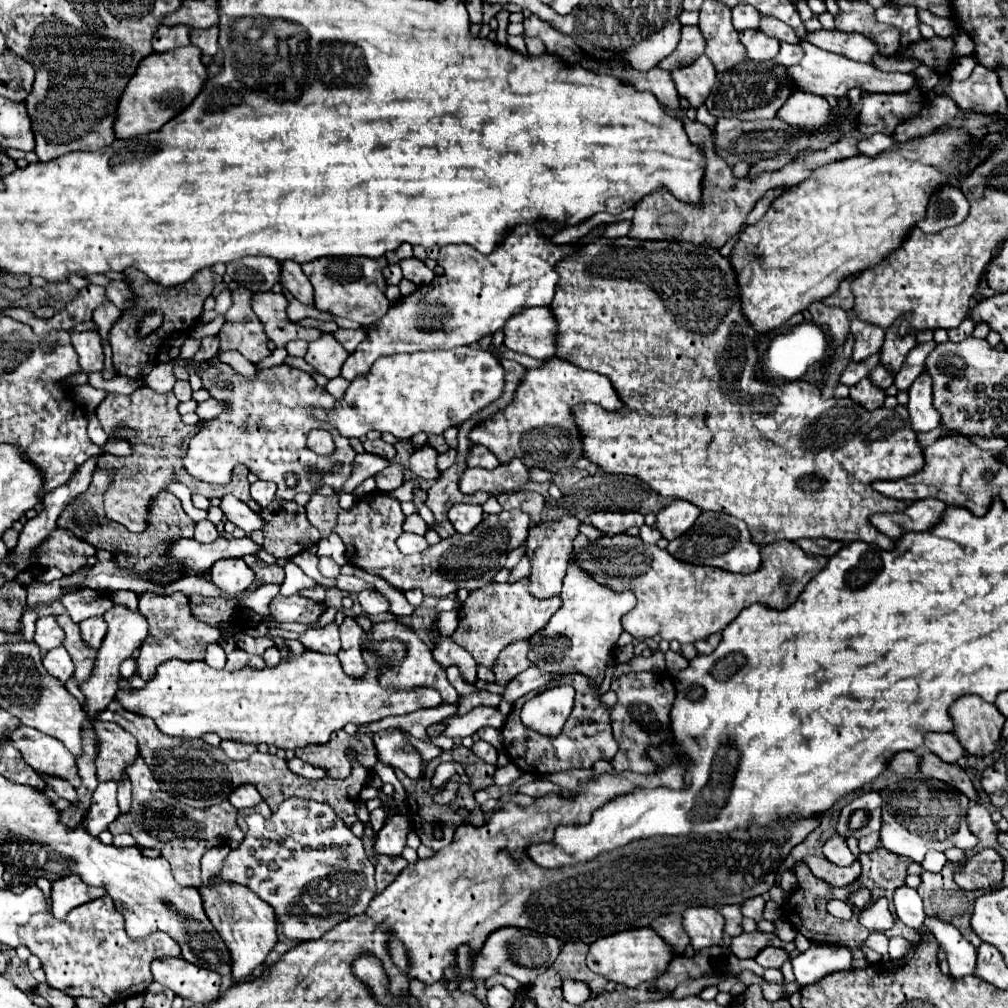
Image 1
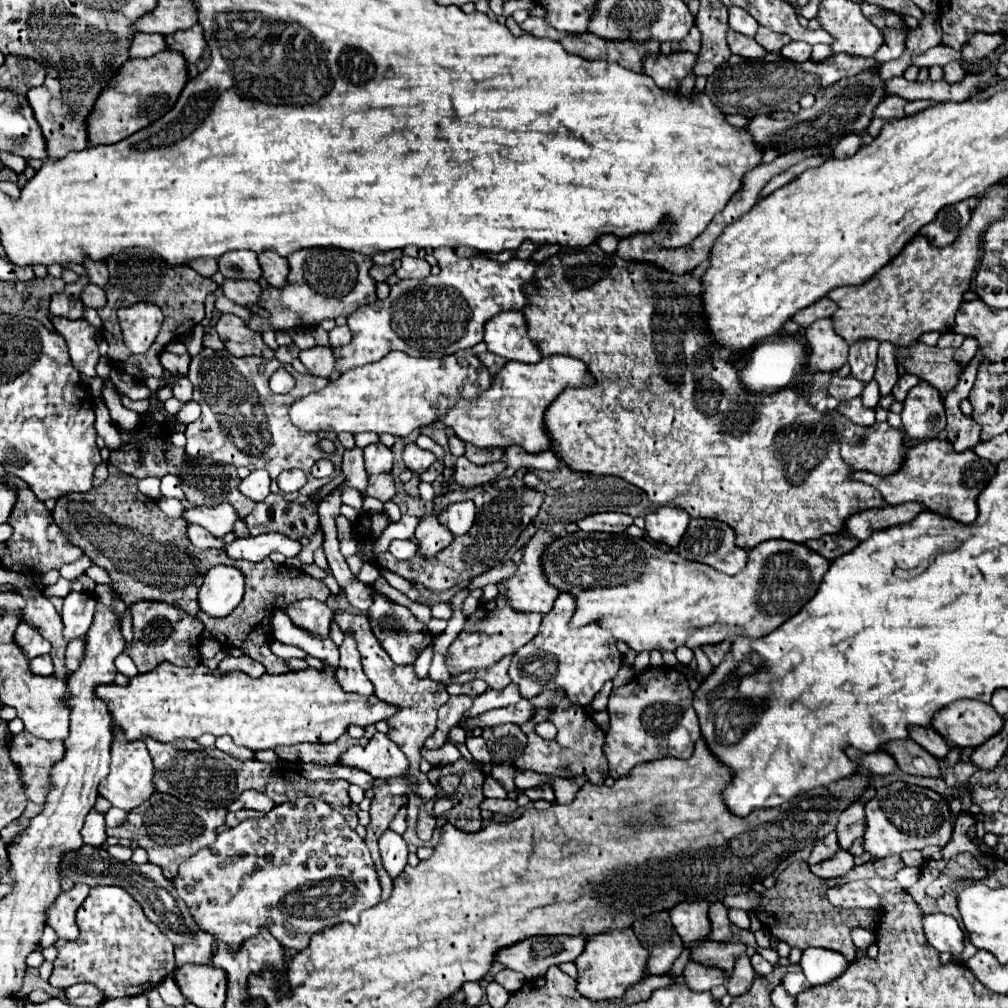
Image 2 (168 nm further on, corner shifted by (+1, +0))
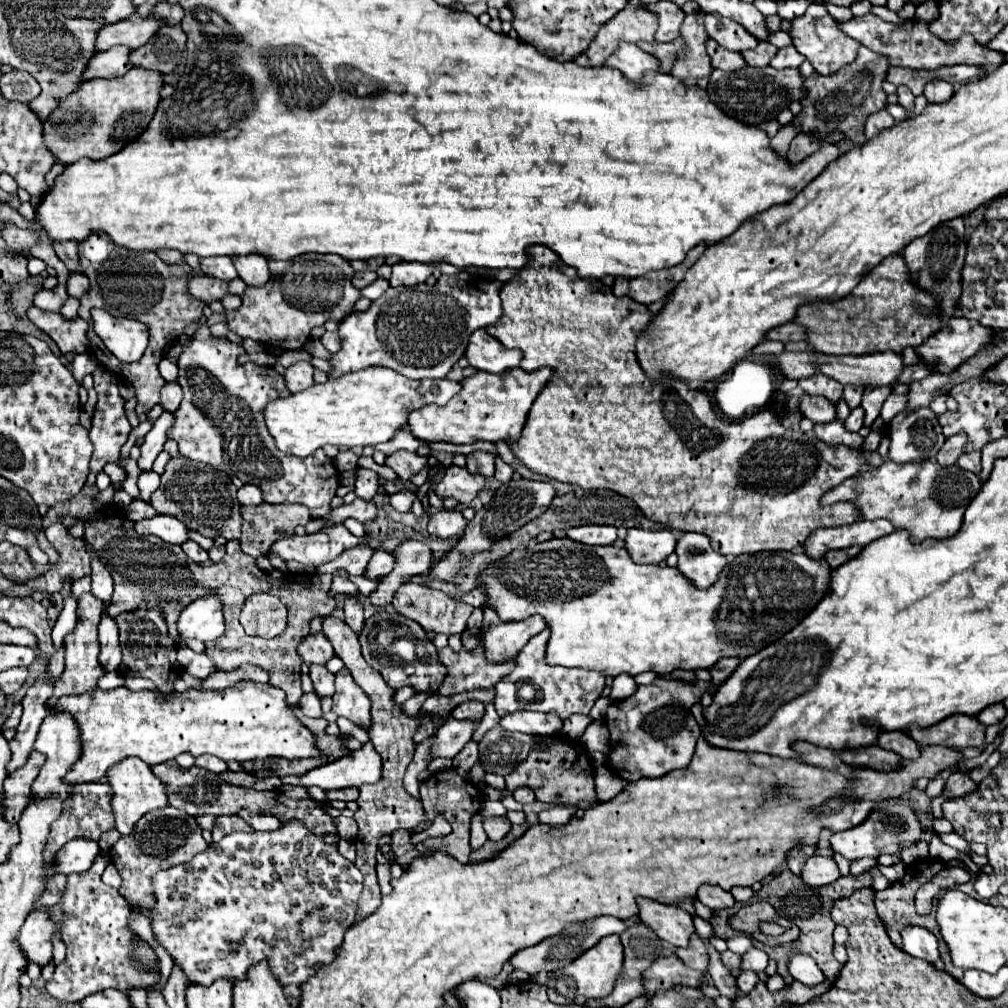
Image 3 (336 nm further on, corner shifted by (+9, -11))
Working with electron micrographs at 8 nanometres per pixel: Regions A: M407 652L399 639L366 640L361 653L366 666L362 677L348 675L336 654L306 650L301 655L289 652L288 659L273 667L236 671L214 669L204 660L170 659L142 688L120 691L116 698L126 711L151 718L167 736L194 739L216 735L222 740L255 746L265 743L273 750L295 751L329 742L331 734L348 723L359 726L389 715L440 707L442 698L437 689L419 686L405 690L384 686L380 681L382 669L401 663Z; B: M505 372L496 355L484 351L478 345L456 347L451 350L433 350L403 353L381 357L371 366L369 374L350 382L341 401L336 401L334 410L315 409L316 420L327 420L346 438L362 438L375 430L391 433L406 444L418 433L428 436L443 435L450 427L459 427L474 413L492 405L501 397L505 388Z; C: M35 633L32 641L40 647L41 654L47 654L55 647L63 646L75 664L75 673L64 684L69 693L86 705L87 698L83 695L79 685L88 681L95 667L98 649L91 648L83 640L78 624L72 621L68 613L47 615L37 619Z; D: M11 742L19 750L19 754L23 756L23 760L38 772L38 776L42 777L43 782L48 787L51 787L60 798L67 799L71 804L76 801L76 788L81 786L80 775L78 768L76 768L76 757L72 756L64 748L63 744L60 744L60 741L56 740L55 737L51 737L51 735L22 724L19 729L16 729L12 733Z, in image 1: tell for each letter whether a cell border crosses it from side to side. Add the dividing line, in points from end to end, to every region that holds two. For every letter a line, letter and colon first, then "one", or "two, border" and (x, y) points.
A: one
B: one
C: two, border (56, 616), (56, 621), (64, 633), (62, 645)
D: two, border (38, 772), (41, 771), (46, 775), (54, 775), (66, 779), (75, 788)

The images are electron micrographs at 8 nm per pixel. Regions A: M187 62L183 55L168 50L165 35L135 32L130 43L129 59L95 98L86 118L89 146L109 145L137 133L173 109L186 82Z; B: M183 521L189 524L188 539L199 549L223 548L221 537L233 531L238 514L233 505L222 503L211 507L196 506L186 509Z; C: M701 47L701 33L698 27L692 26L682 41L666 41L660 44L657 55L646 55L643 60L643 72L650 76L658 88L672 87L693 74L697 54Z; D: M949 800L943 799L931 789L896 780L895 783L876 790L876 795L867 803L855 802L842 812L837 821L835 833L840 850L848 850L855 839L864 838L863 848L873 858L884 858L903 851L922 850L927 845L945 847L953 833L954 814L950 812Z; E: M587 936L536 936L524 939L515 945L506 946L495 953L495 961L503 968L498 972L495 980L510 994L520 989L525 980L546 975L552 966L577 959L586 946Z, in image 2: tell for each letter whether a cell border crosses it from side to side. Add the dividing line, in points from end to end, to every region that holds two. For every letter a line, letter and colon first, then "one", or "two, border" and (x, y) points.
A: two, border (167, 49), (147, 57), (129, 58)
B: two, border (189, 525), (192, 523), (198, 524), (220, 538)
C: two, border (660, 52), (689, 51), (696, 54)
D: two, border (864, 804), (864, 820), (863, 836)
E: two, border (503, 968), (517, 970), (525, 979)

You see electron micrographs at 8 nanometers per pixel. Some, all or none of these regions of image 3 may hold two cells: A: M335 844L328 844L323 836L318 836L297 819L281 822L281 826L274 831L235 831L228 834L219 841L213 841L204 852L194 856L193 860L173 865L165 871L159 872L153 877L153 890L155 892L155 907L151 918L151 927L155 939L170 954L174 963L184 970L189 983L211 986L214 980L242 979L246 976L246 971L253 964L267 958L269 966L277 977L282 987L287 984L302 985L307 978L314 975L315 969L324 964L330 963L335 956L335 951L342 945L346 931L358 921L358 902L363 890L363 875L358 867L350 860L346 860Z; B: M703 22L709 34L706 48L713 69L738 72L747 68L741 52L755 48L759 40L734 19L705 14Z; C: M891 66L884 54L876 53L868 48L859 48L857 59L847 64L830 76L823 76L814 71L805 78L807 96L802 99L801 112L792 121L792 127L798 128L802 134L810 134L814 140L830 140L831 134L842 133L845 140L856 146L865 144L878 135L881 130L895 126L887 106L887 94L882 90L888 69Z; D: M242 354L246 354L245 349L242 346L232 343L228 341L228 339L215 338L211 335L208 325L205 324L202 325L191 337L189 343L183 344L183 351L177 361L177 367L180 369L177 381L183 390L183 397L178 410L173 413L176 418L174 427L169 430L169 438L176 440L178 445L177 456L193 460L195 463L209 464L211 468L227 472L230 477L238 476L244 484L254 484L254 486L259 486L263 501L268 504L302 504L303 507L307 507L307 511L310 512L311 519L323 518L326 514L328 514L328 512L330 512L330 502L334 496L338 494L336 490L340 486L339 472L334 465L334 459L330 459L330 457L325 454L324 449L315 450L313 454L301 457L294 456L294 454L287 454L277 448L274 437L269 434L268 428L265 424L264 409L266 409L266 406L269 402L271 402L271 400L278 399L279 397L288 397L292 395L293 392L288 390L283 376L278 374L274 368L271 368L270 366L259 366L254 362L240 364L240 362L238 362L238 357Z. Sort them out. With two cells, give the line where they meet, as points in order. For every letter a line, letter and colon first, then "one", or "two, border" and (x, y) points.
A: one
B: two, border (709, 39), (715, 39), (723, 47), (740, 53)
C: two, border (885, 107), (872, 113), (865, 120), (864, 134), (867, 139)
D: one

